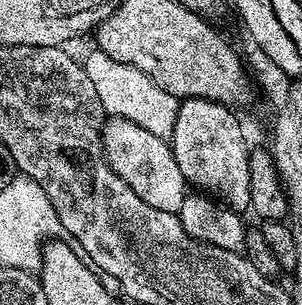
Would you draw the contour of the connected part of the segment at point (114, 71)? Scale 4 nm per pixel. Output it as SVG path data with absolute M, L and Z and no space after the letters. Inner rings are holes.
M92 50L88 57L83 57L82 63L87 68L90 82L94 82L94 90L98 90L98 98L109 117L121 116L142 126L142 130L150 130L154 138L171 141L181 103L177 97L166 94L166 90L142 74L142 70L112 60L110 54L105 52Z

